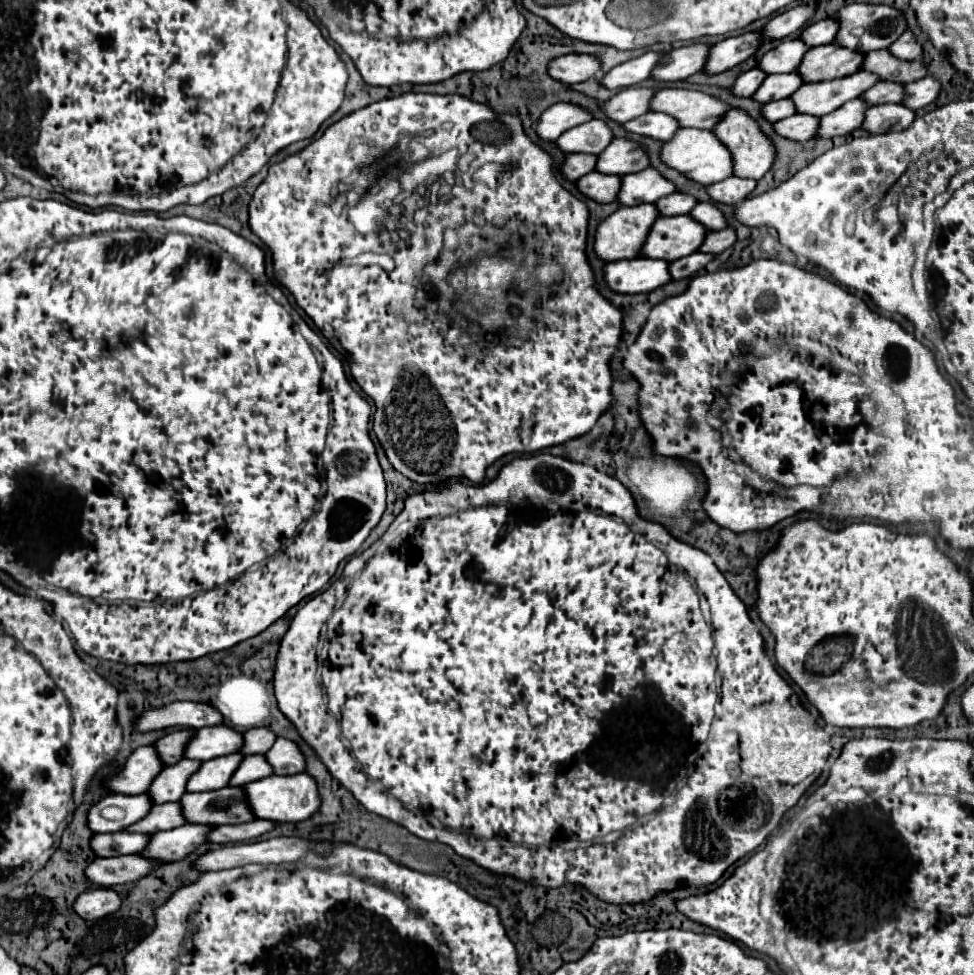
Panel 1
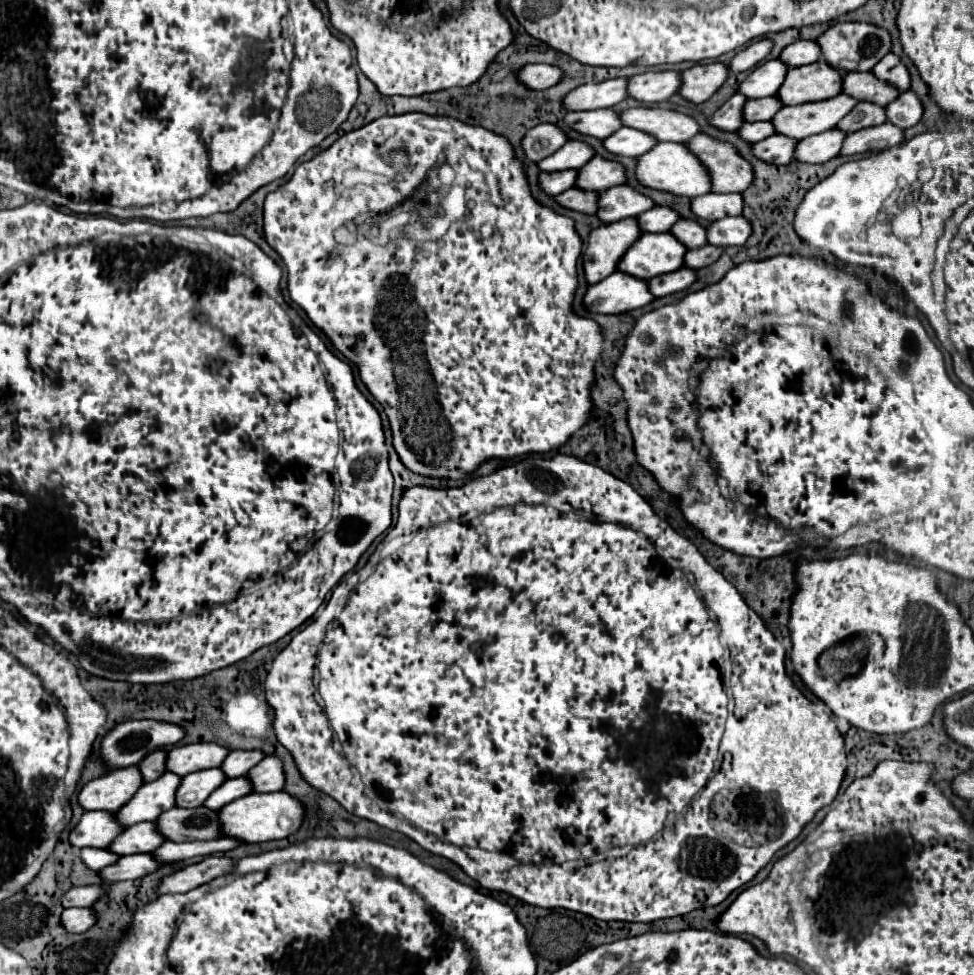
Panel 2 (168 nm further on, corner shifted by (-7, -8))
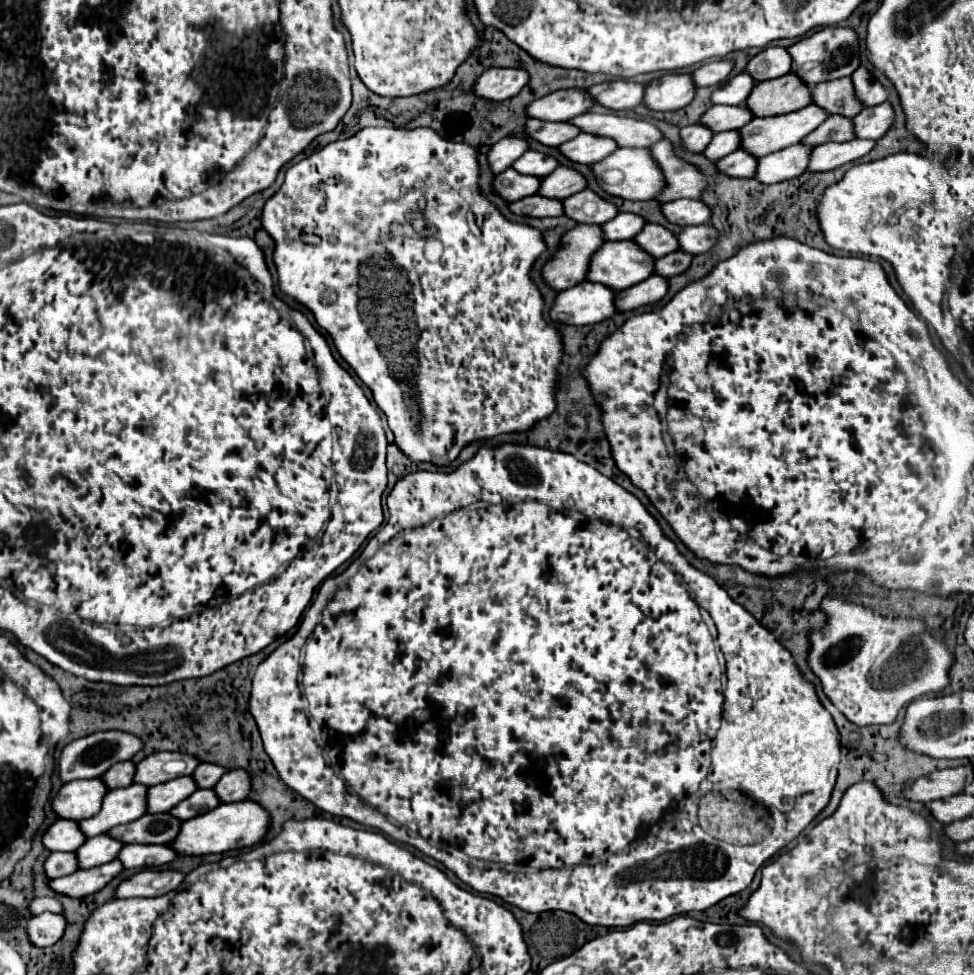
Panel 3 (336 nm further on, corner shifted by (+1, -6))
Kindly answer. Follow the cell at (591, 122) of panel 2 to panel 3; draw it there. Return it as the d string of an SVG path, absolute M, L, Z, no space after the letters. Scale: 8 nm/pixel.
M529 119L525 125L525 135L543 145L559 147L561 143L567 143L569 139L577 137L577 127L573 127L569 121L547 123L543 119Z

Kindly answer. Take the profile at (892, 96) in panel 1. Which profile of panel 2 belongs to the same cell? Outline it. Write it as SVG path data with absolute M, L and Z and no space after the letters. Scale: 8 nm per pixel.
M865 101L865 103L855 105L851 113L847 113L843 121L837 123L837 129L843 133L855 133L855 131L881 125L881 123L885 123L885 109L879 105L867 105Z

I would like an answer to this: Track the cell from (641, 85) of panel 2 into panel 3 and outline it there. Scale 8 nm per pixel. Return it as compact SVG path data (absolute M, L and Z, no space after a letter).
M617 79L617 81L607 81L589 87L589 93L593 99L609 109L633 109L643 103L643 93L645 85L627 81L627 79Z

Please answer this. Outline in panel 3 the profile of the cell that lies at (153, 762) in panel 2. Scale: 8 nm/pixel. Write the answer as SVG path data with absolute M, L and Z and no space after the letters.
M121 761L121 763L115 763L101 779L109 789L119 789L119 787L129 787L133 783L133 775L135 775L135 763Z

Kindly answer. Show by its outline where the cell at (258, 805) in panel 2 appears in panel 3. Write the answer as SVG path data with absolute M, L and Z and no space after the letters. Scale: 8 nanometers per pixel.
M237 801L237 803L221 803L213 811L197 815L183 823L181 833L171 843L171 847L181 855L209 855L209 853L223 853L231 849L245 849L261 843L269 831L269 815L257 807L257 803Z

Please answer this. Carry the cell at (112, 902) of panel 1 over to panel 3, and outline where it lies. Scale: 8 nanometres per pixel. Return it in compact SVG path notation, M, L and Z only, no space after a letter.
M41 913L27 925L29 941L37 947L49 947L65 933L65 917L61 913Z

